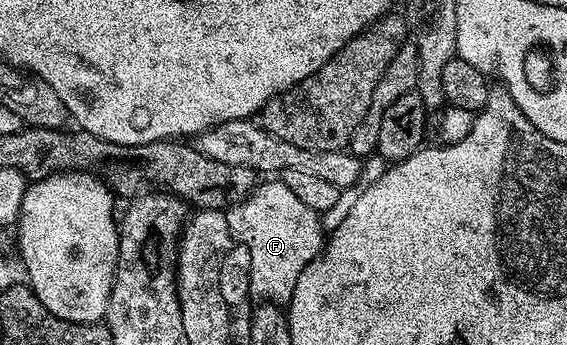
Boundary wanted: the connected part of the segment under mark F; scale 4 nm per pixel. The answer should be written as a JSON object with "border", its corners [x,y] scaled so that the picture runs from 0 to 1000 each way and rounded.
{"border":[[[496,519],[473,522],[478,522],[473,533],[459,530],[446,548],[443,565],[422,588],[418,609],[402,612],[399,629],[404,667],[436,722],[443,751],[444,861],[504,887],[513,875],[524,806],[531,806],[531,783],[568,730],[573,664],[564,617],[541,603]]]}

